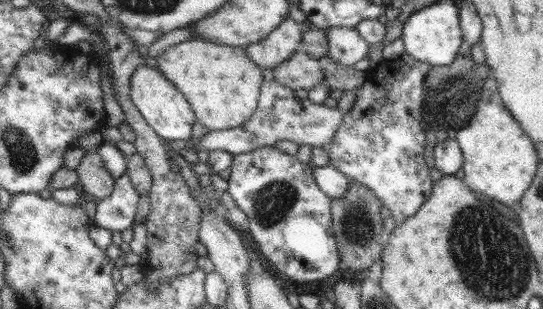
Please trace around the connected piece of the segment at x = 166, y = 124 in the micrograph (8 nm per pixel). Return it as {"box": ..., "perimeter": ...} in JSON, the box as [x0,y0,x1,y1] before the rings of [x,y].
{"box":[132,64,199,141],"perimeter":[[[144,64],[134,74],[132,80],[132,97],[140,108],[146,121],[166,140],[180,141],[192,139],[194,125],[199,121],[191,101],[178,89],[178,86],[163,72]]]}

